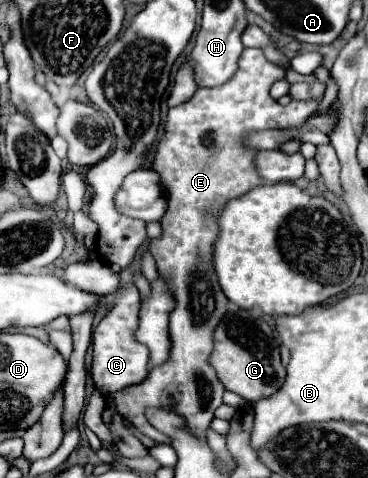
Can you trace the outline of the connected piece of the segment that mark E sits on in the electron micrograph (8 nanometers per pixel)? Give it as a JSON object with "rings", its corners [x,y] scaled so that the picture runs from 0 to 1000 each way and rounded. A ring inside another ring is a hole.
{"rings":[[[663,103],[641,157],[614,169],[598,182],[582,186],[538,186],[527,203],[473,228],[457,232],[451,257],[446,257],[446,282],[435,287],[435,299],[424,308],[418,333],[408,354],[435,366],[435,383],[451,400],[451,446],[435,458],[440,492],[429,500],[408,504],[408,529],[424,542],[429,571],[451,575],[462,584],[473,621],[478,621],[478,646],[462,659],[462,709],[467,709],[467,734],[462,755],[446,759],[435,772],[418,772],[402,789],[402,797],[380,805],[348,810],[348,822],[337,814],[299,826],[299,847],[321,856],[326,868],[348,872],[370,897],[380,897],[391,910],[435,923],[435,927],[467,927],[467,918],[429,897],[408,889],[391,860],[408,851],[451,851],[500,872],[505,897],[560,923],[560,902],[571,897],[571,885],[582,877],[582,860],[603,847],[603,822],[614,818],[609,805],[592,797],[582,772],[565,764],[565,743],[576,734],[576,688],[592,680],[592,672],[609,663],[620,626],[603,613],[582,559],[576,559],[576,508],[587,504],[587,454],[609,437],[614,421],[647,408],[663,408],[663,400],[679,400],[696,387],[712,387],[717,379],[696,366],[685,328],[690,312],[658,308],[658,287],[674,274],[707,274],[707,270],[750,270],[750,266],[799,266],[821,257],[837,241],[848,241],[867,215],[859,211],[802,211],[766,224],[755,211],[734,203],[734,178],[755,165],[772,165],[777,149],[745,132],[734,132],[712,103]]]}

